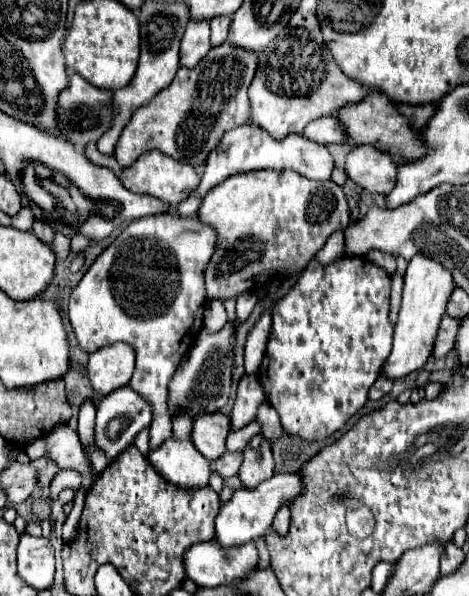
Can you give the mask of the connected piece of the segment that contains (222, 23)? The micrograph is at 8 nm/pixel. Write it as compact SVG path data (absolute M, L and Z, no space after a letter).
M217 17L217 19L209 21L209 25L211 25L211 47L217 47L217 45L225 43L229 23L231 23L231 17Z

